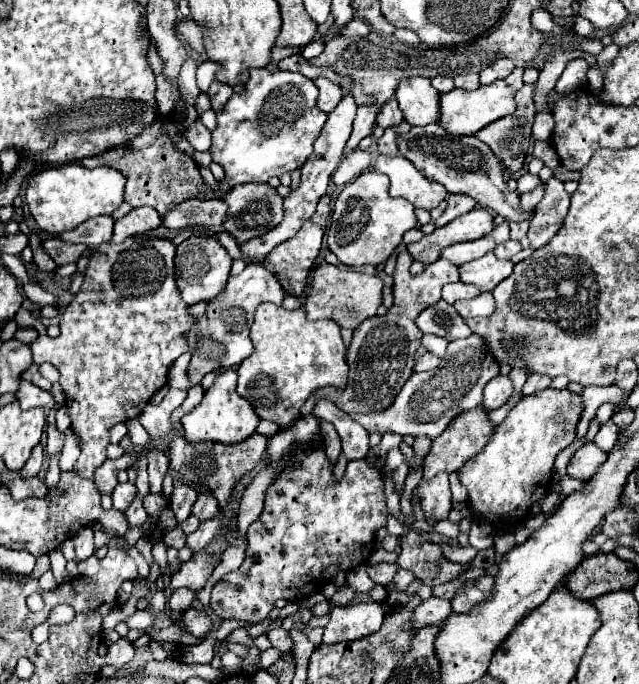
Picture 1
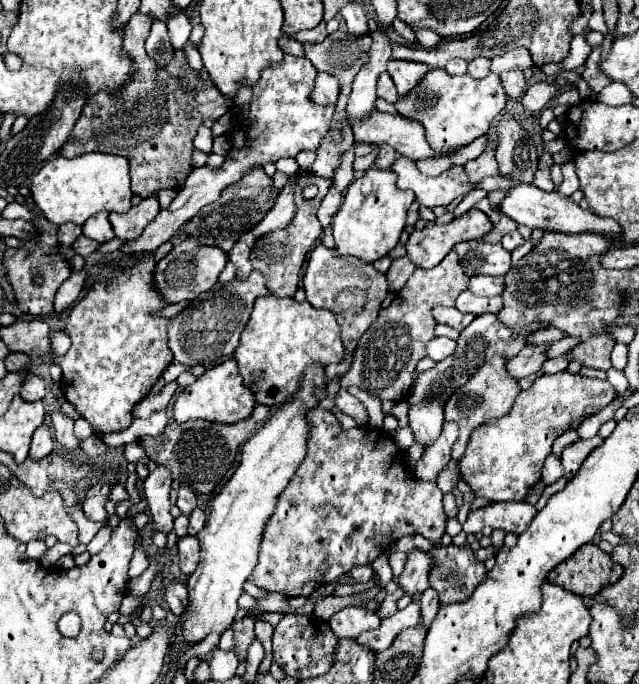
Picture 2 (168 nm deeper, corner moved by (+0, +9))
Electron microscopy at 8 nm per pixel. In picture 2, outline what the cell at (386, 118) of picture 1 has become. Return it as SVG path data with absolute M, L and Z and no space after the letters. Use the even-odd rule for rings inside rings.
M383 72L379 76L379 84L377 84L377 96L387 100L387 102L395 102L397 100L397 90L395 90L395 84L391 80L391 76L387 72Z

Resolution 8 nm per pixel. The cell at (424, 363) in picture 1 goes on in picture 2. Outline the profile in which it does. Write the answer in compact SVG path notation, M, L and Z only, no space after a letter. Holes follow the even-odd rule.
M445 336L443 338L435 338L435 340L431 340L431 344L427 344L427 356L433 358L435 362L441 362L447 356L451 356L455 352L455 348L457 348L455 340L445 338Z

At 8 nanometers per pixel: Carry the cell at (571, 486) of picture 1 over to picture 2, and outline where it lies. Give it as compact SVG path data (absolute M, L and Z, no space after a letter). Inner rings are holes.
M559 478L557 482L549 484L549 486L543 490L543 494L541 494L539 502L535 504L535 508L537 508L537 510L541 510L541 508L547 504L547 500L549 500L549 498L551 498L555 492L559 492L559 490L563 490L563 488L565 488L565 484L567 484L567 478Z

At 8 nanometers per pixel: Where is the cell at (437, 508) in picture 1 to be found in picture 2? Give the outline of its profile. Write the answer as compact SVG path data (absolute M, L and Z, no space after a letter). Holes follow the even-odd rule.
M445 422L441 436L429 444L423 452L423 456L415 464L415 478L421 480L435 480L437 472L447 466L451 460L451 446L457 440L457 424L455 422Z

